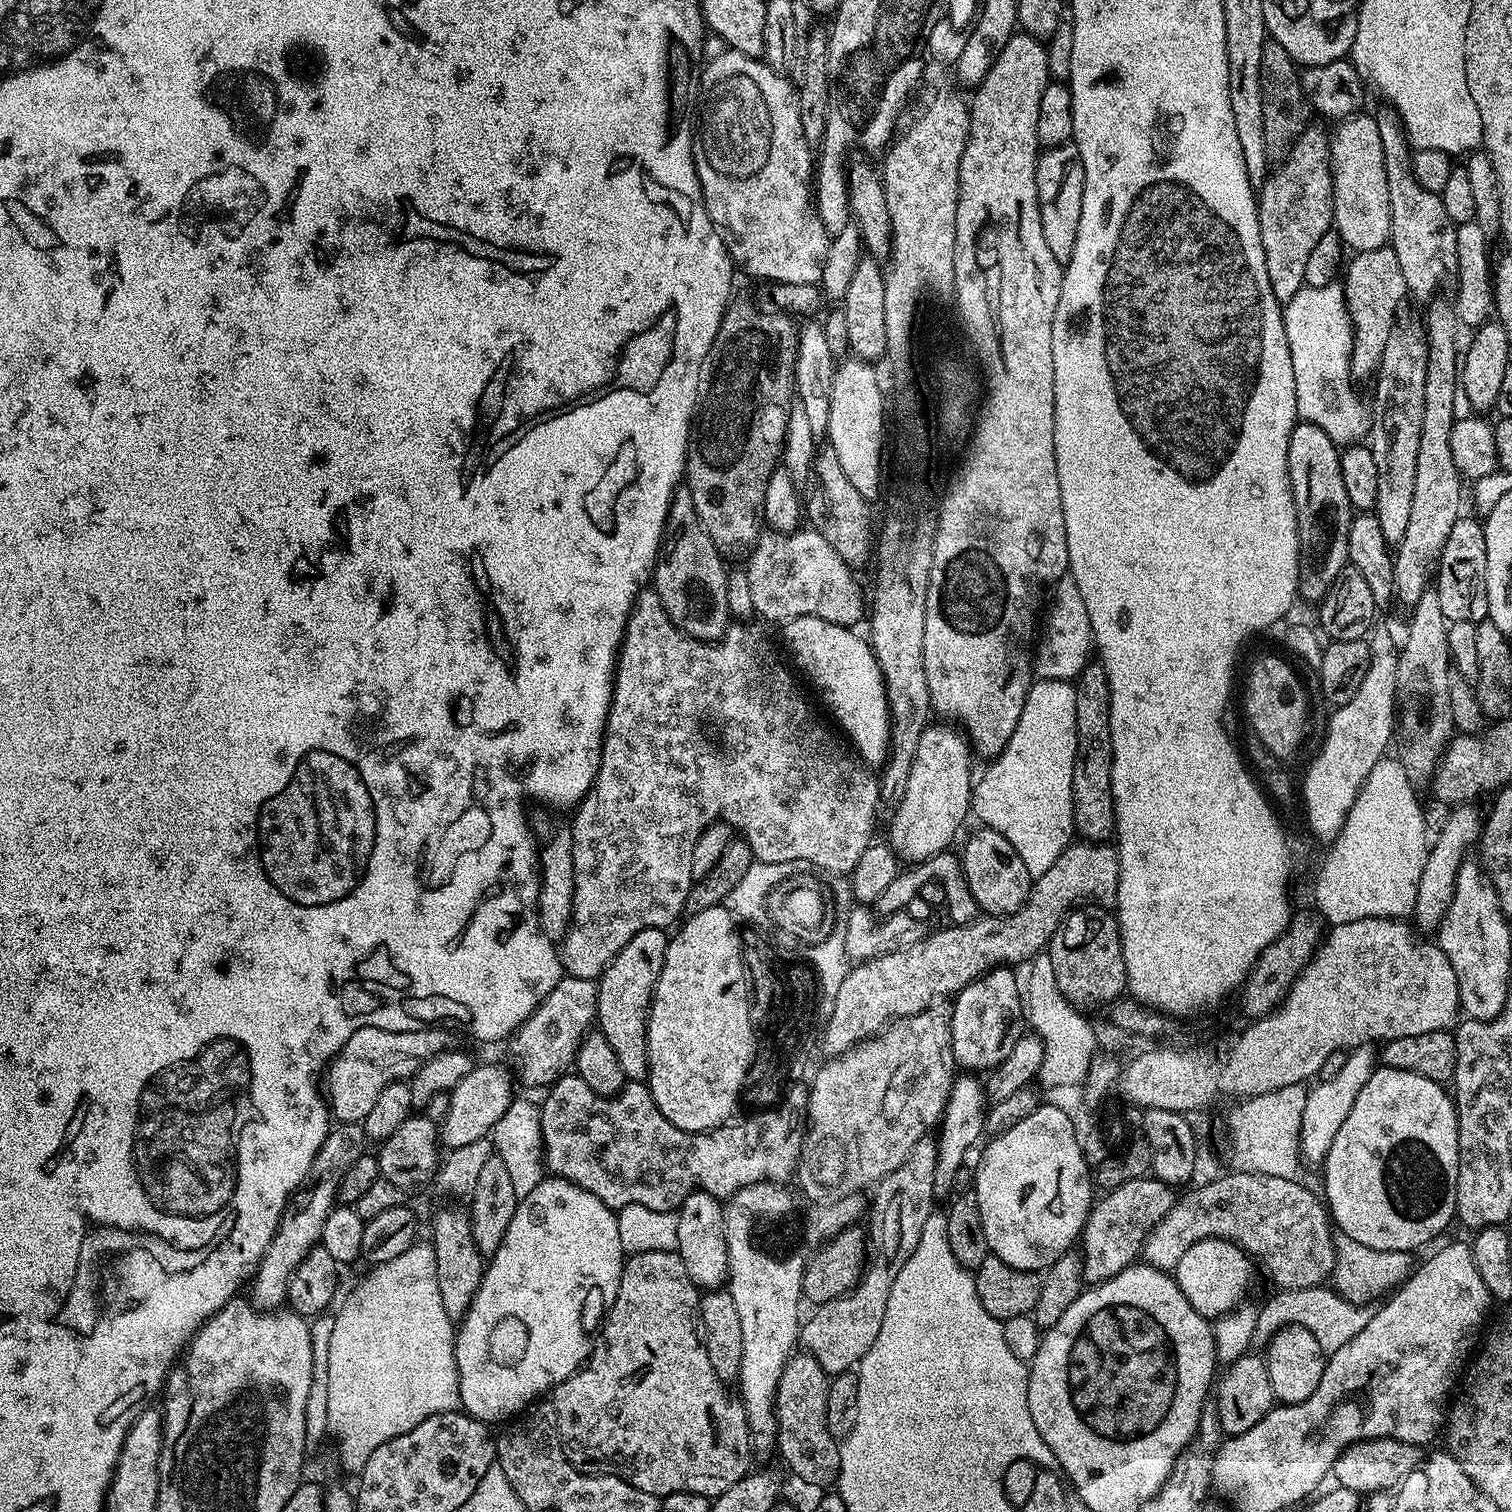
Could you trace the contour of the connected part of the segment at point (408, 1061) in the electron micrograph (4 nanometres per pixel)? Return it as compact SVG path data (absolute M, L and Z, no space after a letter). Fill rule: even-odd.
M421 1026L414 1030L410 1030L409 1032L387 1032L381 1028L363 1028L354 1034L350 1034L350 1038L344 1043L342 1050L336 1053L326 1072L326 1077L328 1076L328 1092L326 1088L326 1100L330 1105L331 1119L341 1124L361 1123L366 1118L366 1114L370 1114L370 1109L374 1107L374 1102L378 1102L378 1094L382 1094L382 1090L386 1090L388 1084L407 1081L420 1069L420 1065L423 1064L425 1060L429 1060L433 1052L442 1052L449 1047L448 1036L443 1032L444 1030L445 1029L440 1026Z

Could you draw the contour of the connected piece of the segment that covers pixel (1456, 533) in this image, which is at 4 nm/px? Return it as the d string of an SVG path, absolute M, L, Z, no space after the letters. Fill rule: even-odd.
M1459 518L1454 522L1434 572L1434 591L1438 594L1438 603L1442 606L1445 620L1477 625L1481 620L1488 619L1486 538L1484 525L1479 519L1476 521Z

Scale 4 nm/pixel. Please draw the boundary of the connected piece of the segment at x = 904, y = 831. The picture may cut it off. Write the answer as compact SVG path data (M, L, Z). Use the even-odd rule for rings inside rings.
M929 723L922 738L918 738L918 751L910 766L910 778L906 778L904 793L895 801L896 813L886 836L887 843L891 844L892 851L901 861L919 862L953 847L952 839L960 823L969 819L972 807L972 760L974 756L968 737L951 723Z

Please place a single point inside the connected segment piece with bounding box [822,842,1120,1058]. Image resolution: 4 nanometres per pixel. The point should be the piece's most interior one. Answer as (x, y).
(874, 993)

